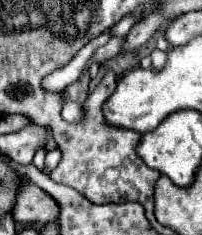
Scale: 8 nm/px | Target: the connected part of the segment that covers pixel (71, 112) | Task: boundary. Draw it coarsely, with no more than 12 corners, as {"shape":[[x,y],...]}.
{"shape":[[69,101],[63,105],[61,115],[69,123],[83,118],[79,103]]}

